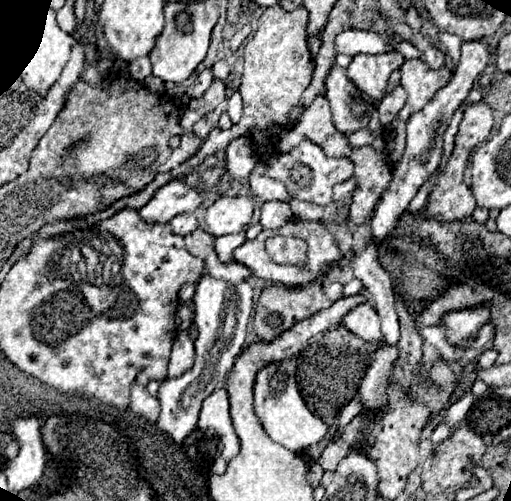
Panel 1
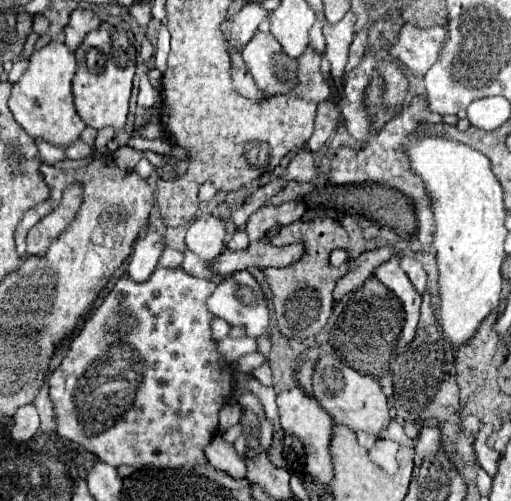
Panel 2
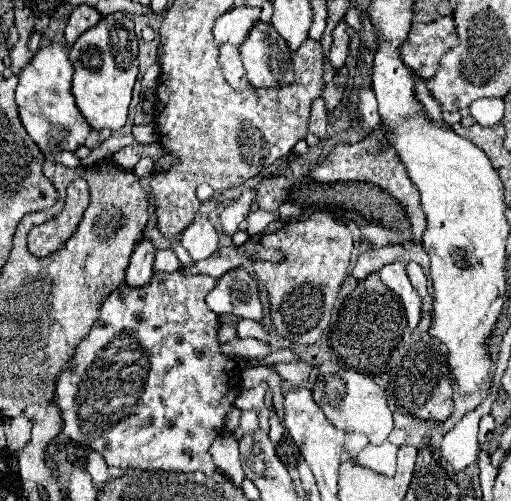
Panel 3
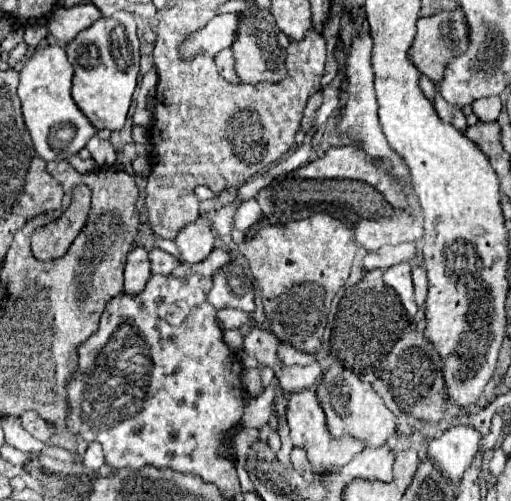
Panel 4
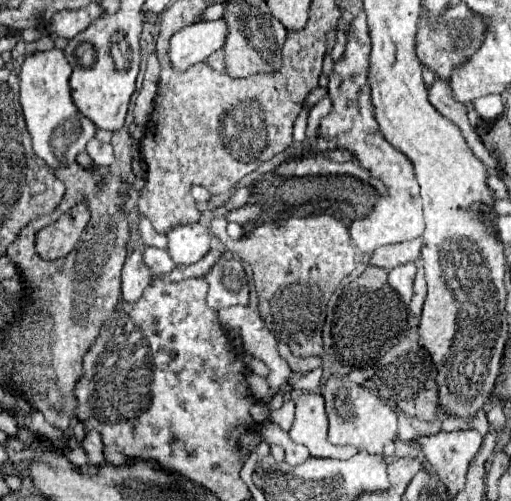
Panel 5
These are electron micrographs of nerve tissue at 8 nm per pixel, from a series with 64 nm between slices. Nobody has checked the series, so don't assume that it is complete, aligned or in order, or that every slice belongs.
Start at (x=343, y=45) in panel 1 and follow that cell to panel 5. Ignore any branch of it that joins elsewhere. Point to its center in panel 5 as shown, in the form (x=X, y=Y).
(x=194, y=44)

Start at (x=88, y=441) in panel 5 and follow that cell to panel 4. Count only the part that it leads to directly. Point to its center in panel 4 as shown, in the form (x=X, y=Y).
(x=94, y=459)

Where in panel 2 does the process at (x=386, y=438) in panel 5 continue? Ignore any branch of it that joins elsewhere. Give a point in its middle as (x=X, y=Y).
(x=351, y=398)

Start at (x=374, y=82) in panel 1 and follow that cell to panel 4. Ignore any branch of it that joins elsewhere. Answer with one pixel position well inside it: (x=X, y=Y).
(x=291, y=11)

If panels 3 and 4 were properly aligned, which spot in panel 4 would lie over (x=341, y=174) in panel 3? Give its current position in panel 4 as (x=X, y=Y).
(x=341, y=174)

